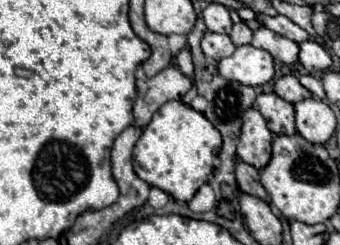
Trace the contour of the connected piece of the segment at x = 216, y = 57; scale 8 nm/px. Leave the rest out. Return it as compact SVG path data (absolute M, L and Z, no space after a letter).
M206 33L204 39L202 39L202 51L208 59L212 61L220 61L224 57L230 57L234 53L234 43L228 35L220 35L220 33Z

